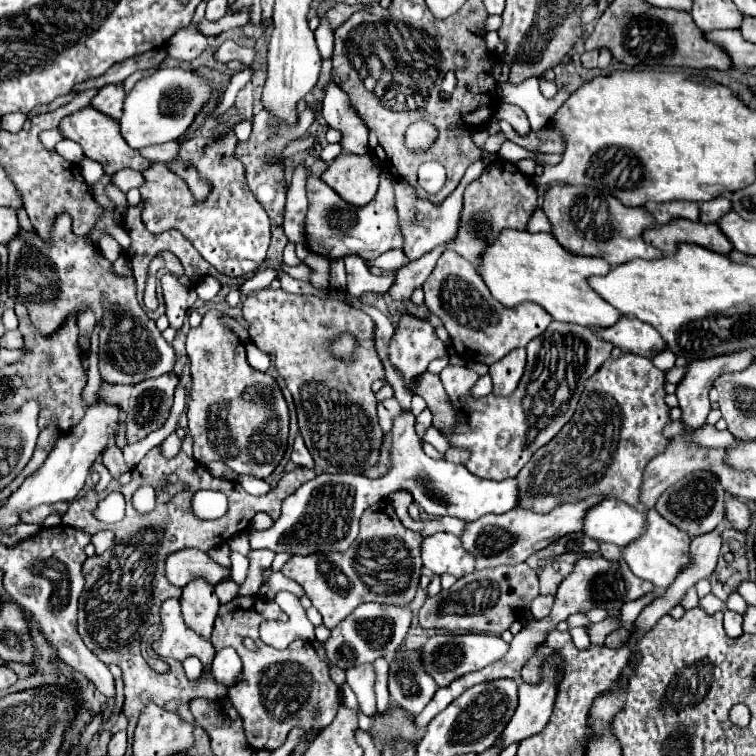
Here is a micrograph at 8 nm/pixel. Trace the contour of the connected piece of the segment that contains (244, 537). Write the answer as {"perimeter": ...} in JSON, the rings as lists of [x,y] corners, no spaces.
{"perimeter":[[[242,532],[242,534],[236,534],[230,542],[228,542],[228,546],[234,550],[234,552],[240,552],[240,554],[248,554],[250,552],[250,544],[248,544],[248,534],[246,532]]]}

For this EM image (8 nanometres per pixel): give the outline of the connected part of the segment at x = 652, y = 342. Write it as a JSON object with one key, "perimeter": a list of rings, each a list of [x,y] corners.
{"perimeter":[[[622,316],[614,326],[610,328],[596,328],[596,334],[618,346],[622,352],[632,352],[640,356],[656,356],[662,350],[666,350],[666,342],[660,338],[660,334],[646,322],[640,322],[636,318]]]}

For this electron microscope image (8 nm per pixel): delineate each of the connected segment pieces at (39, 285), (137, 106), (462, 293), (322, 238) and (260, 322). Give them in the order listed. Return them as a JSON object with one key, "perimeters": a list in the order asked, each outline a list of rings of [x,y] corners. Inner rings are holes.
{"perimeters":[[[[66,214],[56,218],[52,240],[44,242],[36,232],[20,232],[8,244],[8,296],[28,308],[30,320],[44,336],[56,332],[70,312],[90,306],[100,322],[100,372],[110,384],[138,384],[162,376],[174,368],[174,350],[162,338],[156,322],[146,316],[136,300],[132,276],[116,276],[112,264],[88,238],[72,234],[72,220]]],[[[160,68],[152,76],[136,82],[136,86],[126,94],[124,114],[120,118],[122,136],[134,150],[178,140],[188,132],[196,114],[210,102],[212,94],[212,84],[196,72],[184,68]]],[[[446,250],[428,280],[424,282],[426,306],[444,322],[457,354],[466,361],[494,364],[510,350],[526,346],[532,338],[540,336],[552,322],[550,314],[538,304],[522,302],[514,308],[502,306],[492,298],[488,286],[482,282],[478,270],[454,250]]],[[[308,176],[306,192],[308,192],[308,214],[304,222],[306,244],[312,252],[322,252],[318,256],[328,260],[338,260],[356,254],[368,260],[384,254],[390,248],[402,246],[402,232],[398,228],[398,214],[394,206],[390,176],[382,176],[378,194],[366,206],[352,206],[344,202],[324,180],[314,176]]],[[[272,288],[250,292],[242,306],[244,306],[242,308],[244,320],[250,322],[250,340],[262,352],[272,356],[280,378],[286,382],[288,390],[294,396],[300,434],[316,462],[316,468],[320,472],[346,472],[346,474],[360,474],[362,470],[372,468],[380,456],[384,434],[378,426],[376,400],[370,386],[374,380],[384,378],[384,368],[374,350],[374,322],[370,320],[370,316],[338,300],[322,300],[316,296],[296,296],[296,294],[286,294],[284,290],[272,290]],[[344,332],[350,332],[358,342],[350,360],[340,360],[340,358],[334,358],[334,354],[330,354],[328,340]]]]}

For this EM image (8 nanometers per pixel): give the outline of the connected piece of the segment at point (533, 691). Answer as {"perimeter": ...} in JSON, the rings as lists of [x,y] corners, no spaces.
{"perimeter":[[[554,654],[544,666],[542,666],[542,676],[544,680],[536,686],[532,684],[520,684],[518,688],[518,708],[512,716],[512,720],[506,724],[500,740],[500,748],[506,748],[510,744],[520,744],[522,740],[538,734],[554,706],[556,698],[556,682],[560,678],[560,672],[556,670],[560,662],[560,656]]]}

